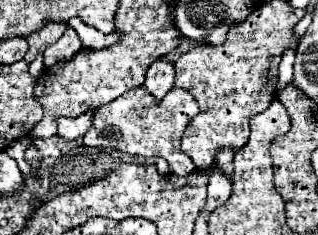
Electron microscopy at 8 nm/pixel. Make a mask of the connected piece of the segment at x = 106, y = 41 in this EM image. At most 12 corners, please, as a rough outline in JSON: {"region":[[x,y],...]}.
{"region":[[80,18],[68,26],[78,32],[84,48],[104,50],[122,40],[120,32],[100,34]]}

